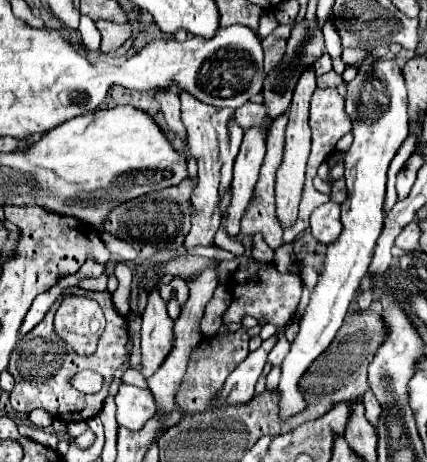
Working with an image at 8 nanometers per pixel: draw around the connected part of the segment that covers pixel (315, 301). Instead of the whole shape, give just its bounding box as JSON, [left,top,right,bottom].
[278,60,408,420]

